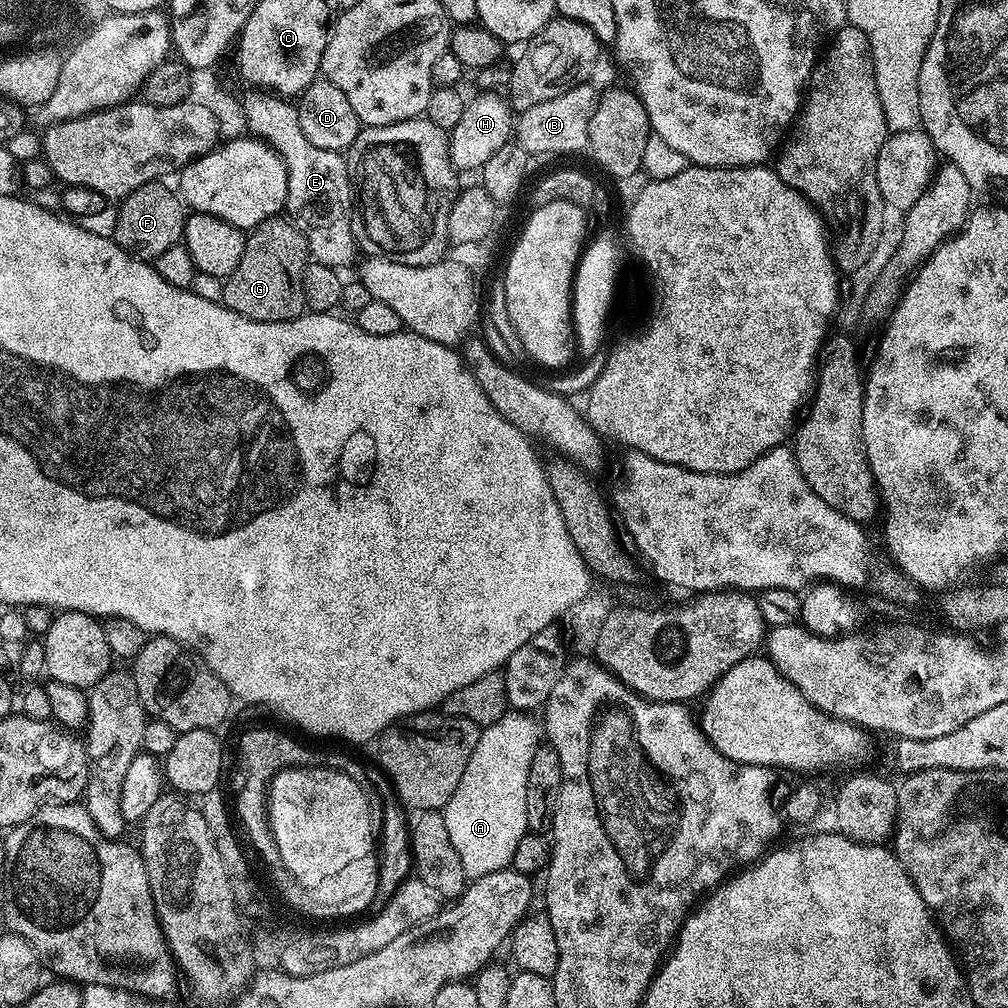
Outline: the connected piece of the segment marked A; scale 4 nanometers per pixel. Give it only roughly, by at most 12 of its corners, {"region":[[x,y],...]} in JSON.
{"region":[[540,726],[481,729],[443,809],[467,879],[509,867],[527,835]]}

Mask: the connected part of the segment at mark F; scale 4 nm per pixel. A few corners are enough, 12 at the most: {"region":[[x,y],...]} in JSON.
{"region":[[164,182],[119,201],[114,239],[155,262],[183,241],[185,205]]}

